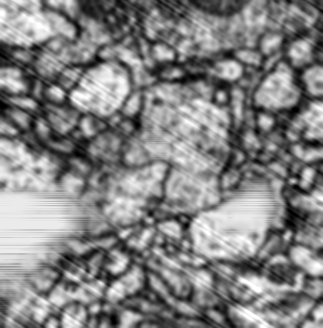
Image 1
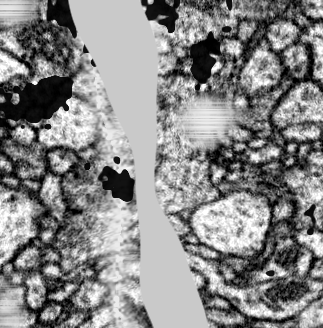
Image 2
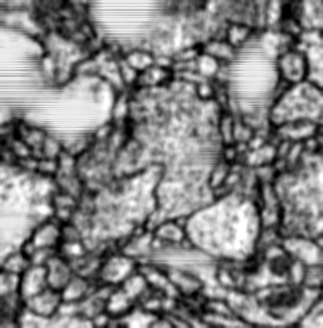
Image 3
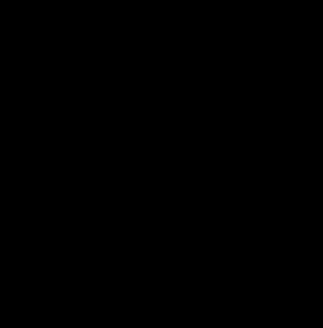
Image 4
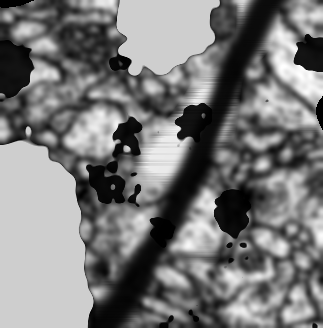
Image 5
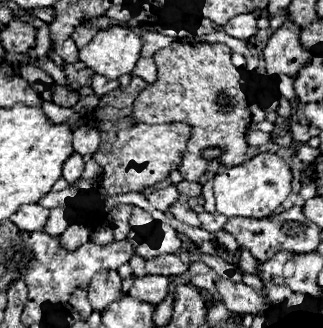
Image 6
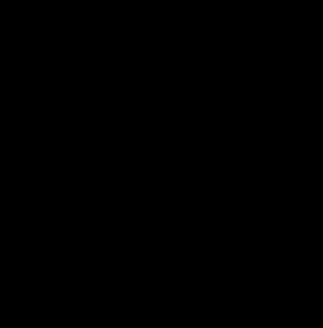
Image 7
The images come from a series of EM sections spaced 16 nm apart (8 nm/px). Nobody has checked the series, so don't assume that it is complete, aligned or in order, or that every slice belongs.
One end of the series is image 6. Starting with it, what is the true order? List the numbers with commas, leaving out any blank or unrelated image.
6, 5, 1, 3, 2

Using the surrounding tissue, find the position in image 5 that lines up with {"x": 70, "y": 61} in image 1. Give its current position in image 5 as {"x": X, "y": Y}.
{"x": 58, "y": 105}

